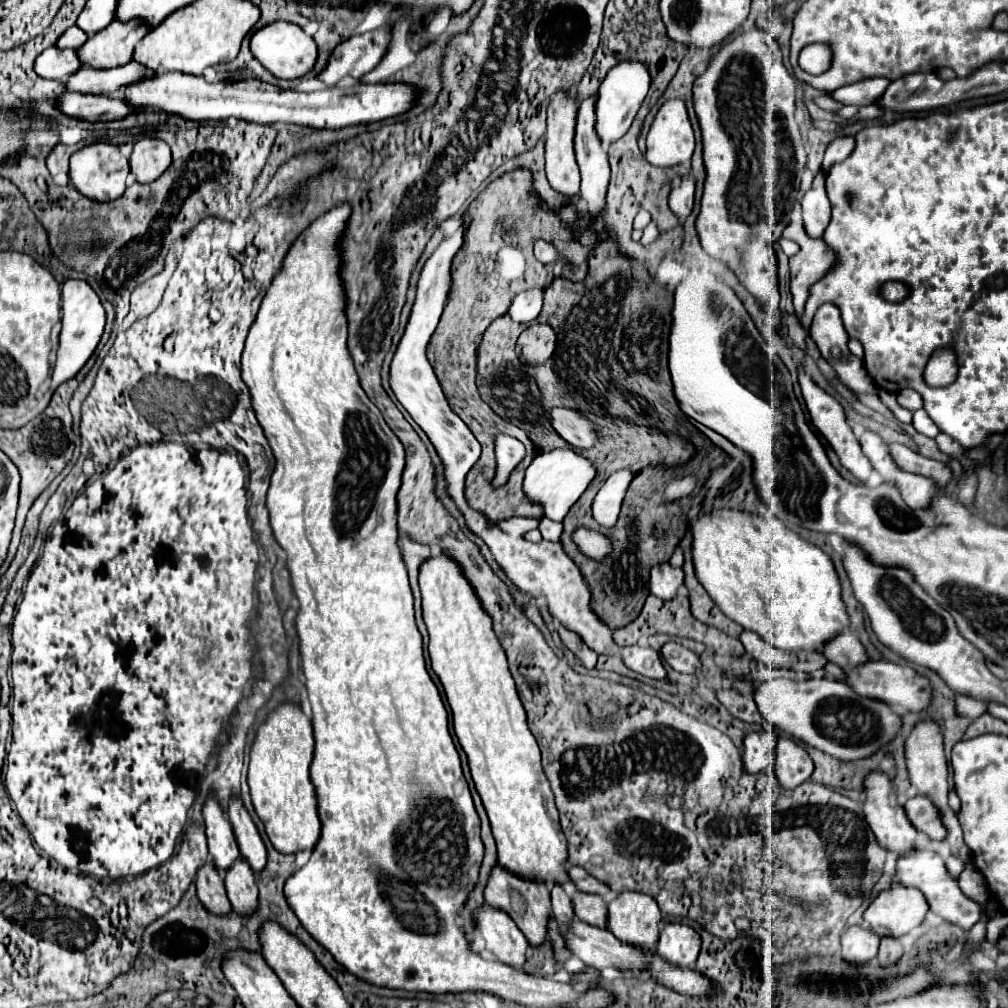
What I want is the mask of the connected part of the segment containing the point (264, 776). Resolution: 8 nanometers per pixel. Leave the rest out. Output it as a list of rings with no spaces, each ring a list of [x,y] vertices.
[[[283,702],[273,712],[267,714],[265,722],[257,728],[255,740],[249,752],[249,788],[253,806],[265,824],[269,840],[279,848],[279,852],[297,852],[301,848],[313,848],[321,834],[321,822],[317,816],[317,796],[315,786],[309,778],[309,764],[313,760],[313,726],[303,714],[301,706],[295,702]]]

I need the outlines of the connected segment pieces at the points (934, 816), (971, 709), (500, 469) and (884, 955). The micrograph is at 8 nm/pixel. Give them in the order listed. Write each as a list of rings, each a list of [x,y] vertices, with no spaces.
[[[927,796],[911,798],[905,804],[905,812],[907,812],[907,818],[911,820],[911,824],[917,830],[923,830],[931,840],[945,840],[947,828],[943,826],[941,812],[931,802],[931,798],[927,798]]]
[[[955,694],[955,710],[957,710],[959,716],[967,716],[967,718],[975,720],[983,712],[987,712],[987,704],[979,702],[971,696],[965,696],[965,694]]]
[[[507,434],[497,436],[497,448],[495,448],[495,458],[497,458],[497,468],[493,476],[493,488],[499,488],[507,484],[511,472],[521,464],[525,458],[525,446]]]
[[[883,938],[881,940],[881,948],[879,948],[879,962],[881,966],[893,966],[899,962],[899,958],[905,954],[903,946],[895,940],[895,938]]]

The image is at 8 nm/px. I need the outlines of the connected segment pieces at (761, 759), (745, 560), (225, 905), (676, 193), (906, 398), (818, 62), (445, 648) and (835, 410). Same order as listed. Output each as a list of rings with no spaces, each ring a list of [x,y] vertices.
[[[757,730],[757,732],[747,734],[745,736],[745,754],[743,754],[745,770],[755,774],[771,766],[775,760],[775,744],[777,744],[775,732]]]
[[[715,510],[691,518],[695,576],[725,616],[745,630],[757,632],[775,648],[789,654],[817,652],[825,642],[849,628],[849,616],[841,602],[841,584],[831,558],[815,544],[803,540],[775,516],[759,516],[741,510]]]
[[[205,862],[197,870],[195,884],[197,884],[197,896],[205,908],[211,908],[211,912],[215,914],[231,910],[231,902],[227,898],[223,884],[223,874],[211,862]]]
[[[687,176],[687,178],[683,178],[681,186],[671,190],[669,208],[673,210],[673,214],[679,220],[685,220],[691,214],[693,204],[695,204],[695,182],[693,182],[691,176]]]
[[[911,388],[899,390],[899,392],[897,392],[897,402],[899,402],[903,408],[911,410],[911,412],[923,408],[923,400],[921,400],[921,396],[919,396],[915,390],[911,390]]]
[[[809,44],[801,50],[799,56],[801,68],[815,76],[827,72],[831,68],[831,60],[833,60],[833,50],[829,48],[829,44]]]
[[[447,552],[427,558],[419,568],[419,588],[423,596],[423,620],[429,626],[429,656],[431,668],[439,676],[447,702],[453,712],[453,730],[463,746],[475,788],[487,810],[493,838],[497,842],[497,856],[503,868],[519,872],[519,876],[543,880],[545,884],[565,884],[569,882],[567,872],[561,864],[567,860],[567,842],[559,828],[559,814],[551,788],[541,768],[541,752],[535,736],[527,726],[525,708],[519,700],[515,680],[509,672],[505,650],[493,630],[493,620],[485,612],[475,588],[465,578],[463,568]]]
[[[799,368],[799,386],[801,386],[801,392],[803,392],[803,398],[805,398],[805,404],[807,404],[807,412],[809,412],[809,418],[813,422],[813,426],[825,436],[825,440],[831,444],[831,448],[835,450],[835,454],[839,456],[841,464],[855,476],[859,478],[861,482],[865,482],[873,470],[871,462],[867,460],[867,456],[861,452],[861,446],[857,442],[857,438],[851,434],[851,428],[845,420],[845,412],[843,412],[843,406],[833,398],[829,396],[823,388],[819,388],[811,376]]]

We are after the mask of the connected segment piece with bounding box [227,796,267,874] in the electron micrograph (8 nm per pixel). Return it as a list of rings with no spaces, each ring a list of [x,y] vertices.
[[[231,796],[227,814],[233,824],[239,850],[243,852],[243,856],[247,856],[247,860],[251,860],[251,868],[255,868],[255,874],[259,874],[259,868],[263,868],[263,864],[267,862],[267,852],[255,822],[251,820],[247,808],[243,806],[243,800]]]

